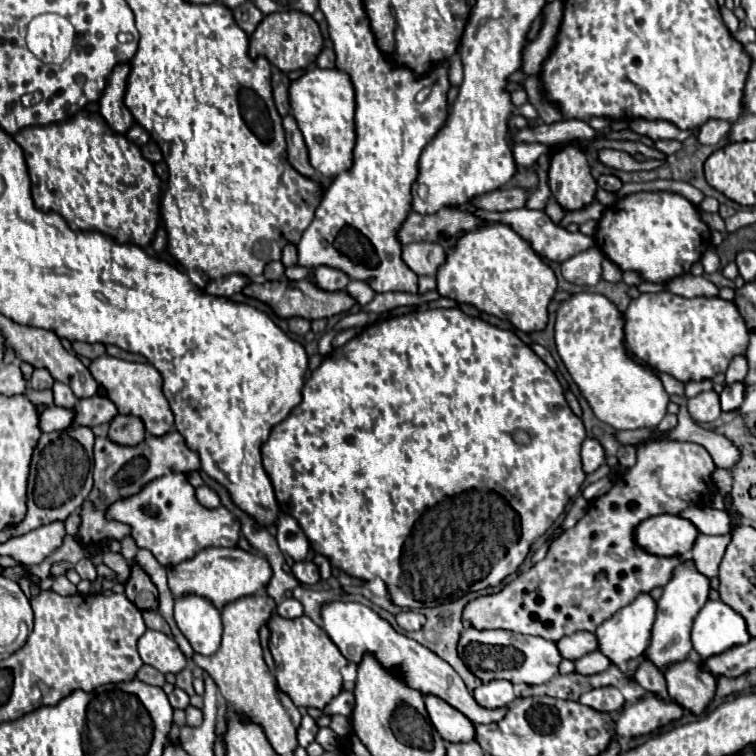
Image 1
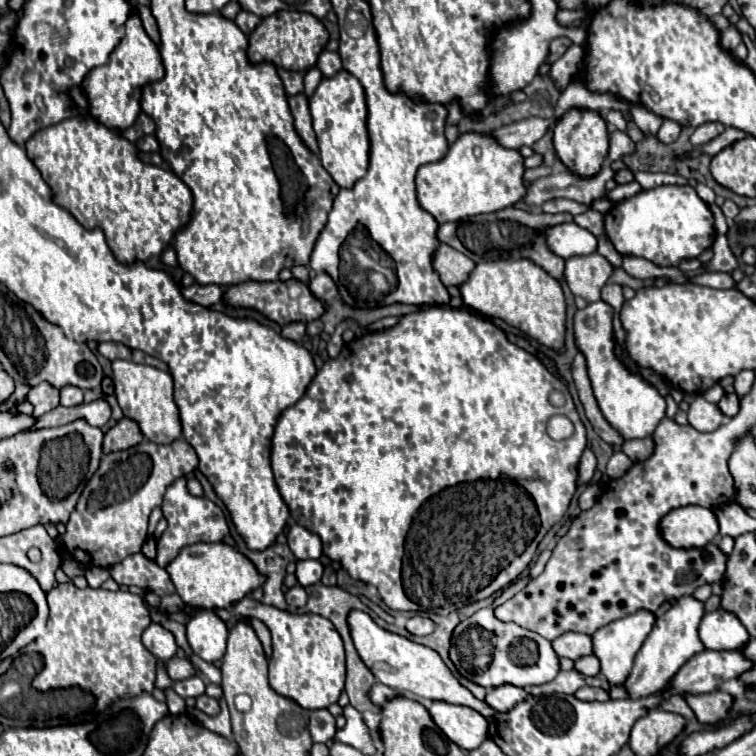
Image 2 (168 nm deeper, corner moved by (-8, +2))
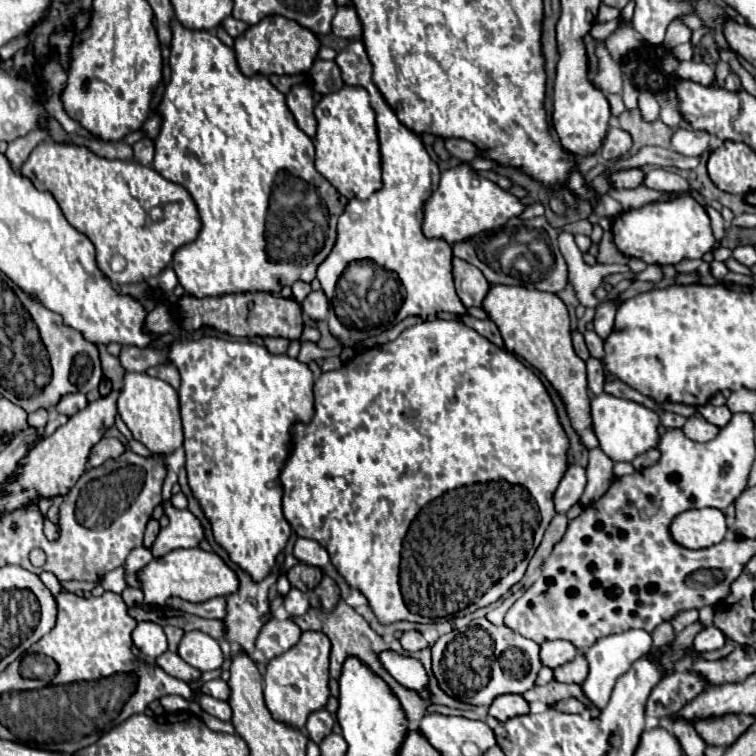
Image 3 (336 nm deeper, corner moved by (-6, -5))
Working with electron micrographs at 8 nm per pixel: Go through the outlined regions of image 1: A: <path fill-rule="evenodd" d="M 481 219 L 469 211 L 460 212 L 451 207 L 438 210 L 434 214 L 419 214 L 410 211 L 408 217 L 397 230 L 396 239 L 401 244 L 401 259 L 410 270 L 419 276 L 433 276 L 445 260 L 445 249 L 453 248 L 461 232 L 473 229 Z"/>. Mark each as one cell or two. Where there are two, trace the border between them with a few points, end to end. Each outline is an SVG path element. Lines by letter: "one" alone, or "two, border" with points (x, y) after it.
A: two, border (401, 245), (423, 240), (436, 242), (445, 248)

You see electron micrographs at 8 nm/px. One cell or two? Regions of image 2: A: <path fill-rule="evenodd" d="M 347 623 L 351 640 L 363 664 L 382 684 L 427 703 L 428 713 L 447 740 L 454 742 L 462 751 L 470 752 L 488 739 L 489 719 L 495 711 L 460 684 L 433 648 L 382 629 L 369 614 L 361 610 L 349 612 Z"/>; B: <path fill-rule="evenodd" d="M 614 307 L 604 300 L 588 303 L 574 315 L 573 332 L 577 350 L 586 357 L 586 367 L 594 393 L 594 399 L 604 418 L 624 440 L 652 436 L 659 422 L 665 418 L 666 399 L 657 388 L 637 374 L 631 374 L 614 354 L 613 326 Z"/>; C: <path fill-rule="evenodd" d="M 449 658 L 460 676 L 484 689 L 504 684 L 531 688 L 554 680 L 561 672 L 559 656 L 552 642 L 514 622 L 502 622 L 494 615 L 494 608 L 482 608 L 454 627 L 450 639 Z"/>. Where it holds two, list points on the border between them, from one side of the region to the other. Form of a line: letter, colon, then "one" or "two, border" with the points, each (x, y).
A: two, border (426, 702), (439, 699), (447, 703), (465, 705), (479, 711), (488, 719)
B: one
C: one

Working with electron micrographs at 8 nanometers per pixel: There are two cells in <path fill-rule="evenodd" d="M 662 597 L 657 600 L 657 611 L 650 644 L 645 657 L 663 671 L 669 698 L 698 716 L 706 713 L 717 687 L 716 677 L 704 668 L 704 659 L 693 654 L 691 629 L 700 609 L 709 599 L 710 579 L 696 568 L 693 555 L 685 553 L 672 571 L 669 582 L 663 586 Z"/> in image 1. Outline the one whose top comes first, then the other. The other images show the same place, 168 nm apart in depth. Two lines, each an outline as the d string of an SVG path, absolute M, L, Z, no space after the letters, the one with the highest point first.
M689 552L681 556L681 562L674 568L672 577L663 589L662 597L657 600L656 618L652 627L650 644L644 655L661 671L674 662L681 662L692 656L691 629L698 612L709 599L710 579L698 571L693 555Z
M694 654L663 670L669 698L698 716L706 713L717 687L716 677L704 668L704 659Z

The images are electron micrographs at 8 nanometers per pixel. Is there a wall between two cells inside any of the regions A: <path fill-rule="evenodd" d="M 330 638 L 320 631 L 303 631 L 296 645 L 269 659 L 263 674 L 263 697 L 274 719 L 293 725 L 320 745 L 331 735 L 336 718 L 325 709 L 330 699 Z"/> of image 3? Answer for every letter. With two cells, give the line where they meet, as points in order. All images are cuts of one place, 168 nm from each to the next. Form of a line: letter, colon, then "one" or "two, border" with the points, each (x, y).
A: two, border (324, 709), (315, 710), (306, 719), (304, 730)

